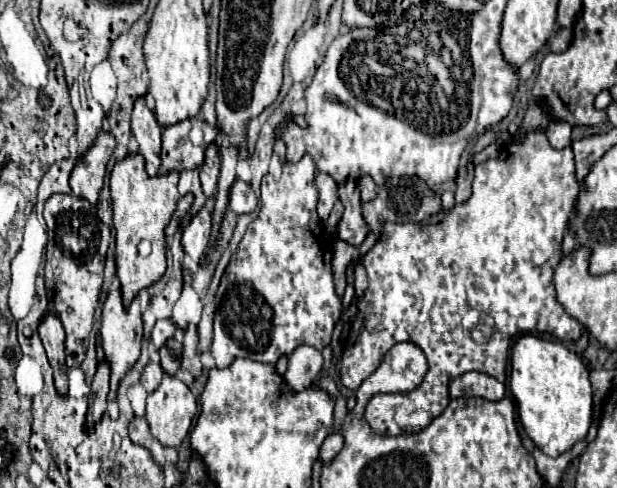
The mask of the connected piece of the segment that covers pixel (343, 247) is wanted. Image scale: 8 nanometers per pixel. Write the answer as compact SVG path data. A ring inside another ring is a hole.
M339 240L335 244L335 252L333 252L333 276L335 276L335 291L338 296L342 296L345 292L345 270L351 264L351 260L355 258L357 248Z

